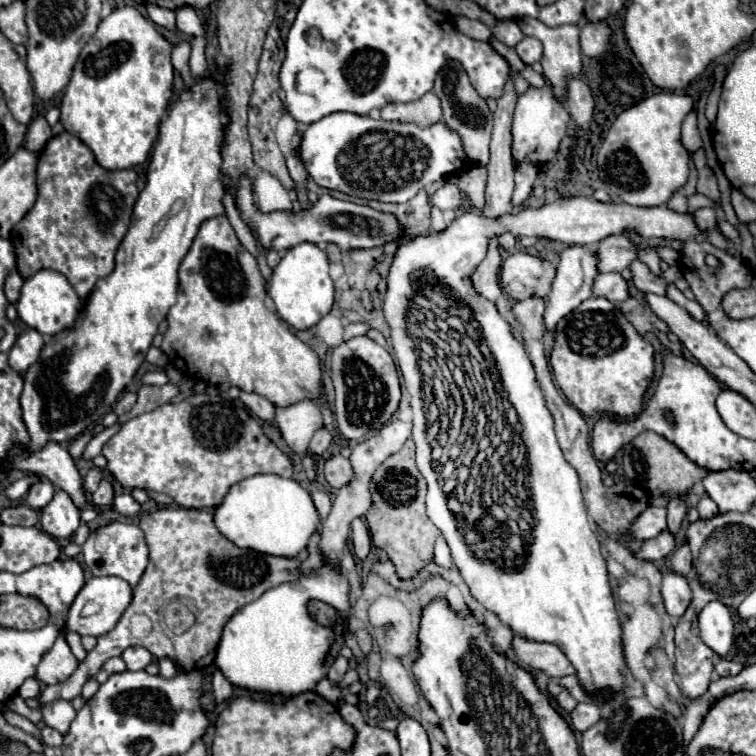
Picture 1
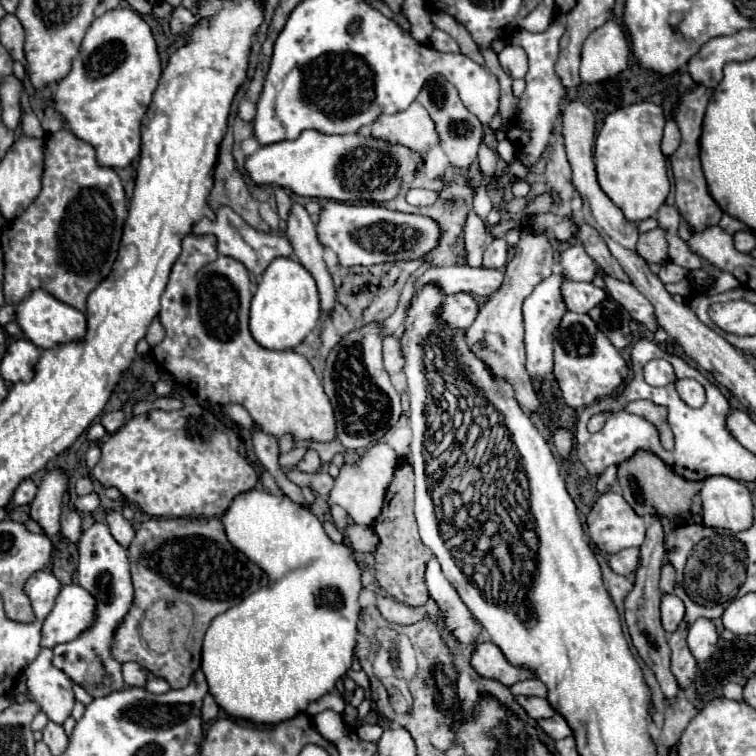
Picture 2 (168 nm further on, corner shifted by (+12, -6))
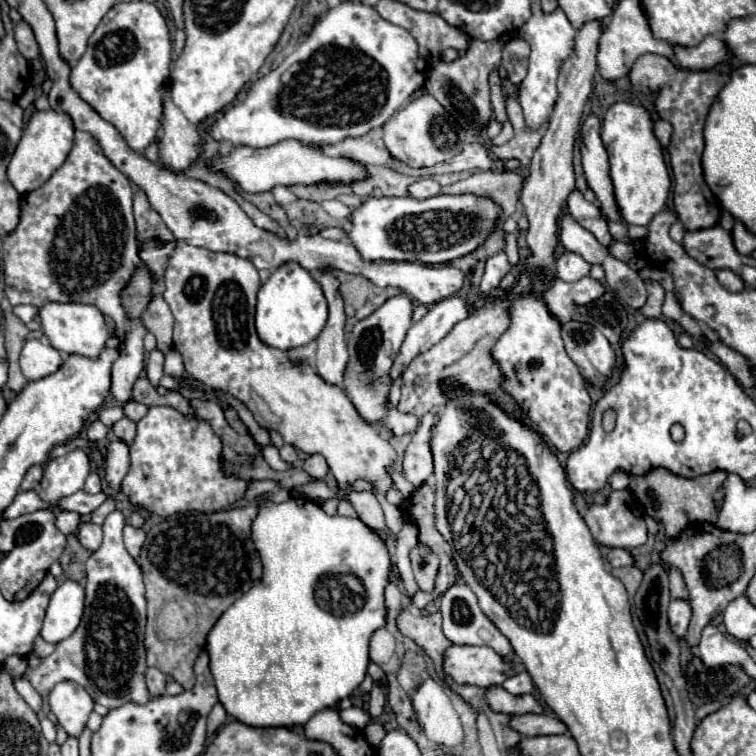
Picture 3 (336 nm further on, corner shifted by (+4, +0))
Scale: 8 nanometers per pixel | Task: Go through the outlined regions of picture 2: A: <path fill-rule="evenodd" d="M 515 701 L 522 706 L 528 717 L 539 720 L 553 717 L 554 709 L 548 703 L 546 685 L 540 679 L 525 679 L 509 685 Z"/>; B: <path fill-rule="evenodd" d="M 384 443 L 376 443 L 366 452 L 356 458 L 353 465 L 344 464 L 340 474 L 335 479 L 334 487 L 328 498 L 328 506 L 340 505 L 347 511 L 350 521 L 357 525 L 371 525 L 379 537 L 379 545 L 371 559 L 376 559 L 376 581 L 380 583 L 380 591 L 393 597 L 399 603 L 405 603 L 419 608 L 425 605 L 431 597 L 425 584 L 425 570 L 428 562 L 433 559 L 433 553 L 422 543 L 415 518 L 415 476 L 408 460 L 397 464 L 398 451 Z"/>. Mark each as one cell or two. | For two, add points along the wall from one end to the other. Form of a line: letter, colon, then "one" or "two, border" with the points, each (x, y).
A: two, border (515, 696), (521, 694), (544, 698)
B: two, border (398, 464), (385, 490), (380, 511), (373, 521), (373, 525)

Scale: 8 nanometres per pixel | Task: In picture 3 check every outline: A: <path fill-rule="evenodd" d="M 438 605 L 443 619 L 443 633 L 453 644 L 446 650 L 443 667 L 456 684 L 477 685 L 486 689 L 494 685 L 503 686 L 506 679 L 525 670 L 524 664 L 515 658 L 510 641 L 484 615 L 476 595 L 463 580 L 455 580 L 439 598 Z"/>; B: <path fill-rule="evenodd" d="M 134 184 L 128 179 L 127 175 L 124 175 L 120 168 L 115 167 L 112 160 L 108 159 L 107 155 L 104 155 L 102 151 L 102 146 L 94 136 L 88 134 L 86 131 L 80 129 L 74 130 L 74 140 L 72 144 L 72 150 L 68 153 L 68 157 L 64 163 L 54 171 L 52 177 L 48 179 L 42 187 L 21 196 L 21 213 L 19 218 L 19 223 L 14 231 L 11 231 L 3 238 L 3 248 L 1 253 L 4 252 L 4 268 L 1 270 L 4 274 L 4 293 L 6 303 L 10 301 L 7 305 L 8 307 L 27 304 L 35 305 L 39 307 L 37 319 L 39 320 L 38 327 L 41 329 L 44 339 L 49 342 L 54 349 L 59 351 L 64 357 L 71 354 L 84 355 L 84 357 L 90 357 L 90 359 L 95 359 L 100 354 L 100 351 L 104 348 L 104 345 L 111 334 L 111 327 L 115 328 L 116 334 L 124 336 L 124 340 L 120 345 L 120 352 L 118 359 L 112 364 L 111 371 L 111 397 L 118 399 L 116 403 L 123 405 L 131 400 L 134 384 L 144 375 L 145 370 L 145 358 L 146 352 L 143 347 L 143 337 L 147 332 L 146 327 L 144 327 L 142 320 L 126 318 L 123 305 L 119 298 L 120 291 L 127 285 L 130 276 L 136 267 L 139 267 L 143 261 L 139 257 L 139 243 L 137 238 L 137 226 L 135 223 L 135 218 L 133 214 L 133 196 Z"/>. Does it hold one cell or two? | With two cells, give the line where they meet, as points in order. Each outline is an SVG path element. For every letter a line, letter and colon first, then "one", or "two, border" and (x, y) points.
A: two, border (453, 645), (487, 645), (508, 660), (515, 659)
B: two, border (39, 307), (49, 300), (91, 304), (101, 312), (111, 326)

